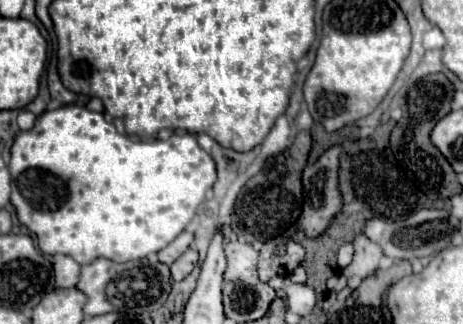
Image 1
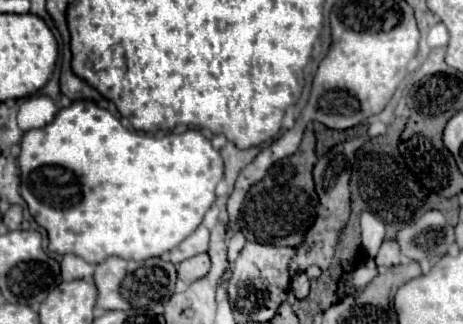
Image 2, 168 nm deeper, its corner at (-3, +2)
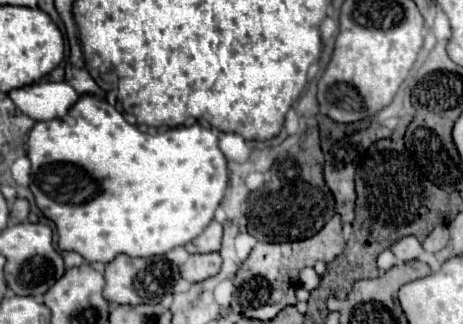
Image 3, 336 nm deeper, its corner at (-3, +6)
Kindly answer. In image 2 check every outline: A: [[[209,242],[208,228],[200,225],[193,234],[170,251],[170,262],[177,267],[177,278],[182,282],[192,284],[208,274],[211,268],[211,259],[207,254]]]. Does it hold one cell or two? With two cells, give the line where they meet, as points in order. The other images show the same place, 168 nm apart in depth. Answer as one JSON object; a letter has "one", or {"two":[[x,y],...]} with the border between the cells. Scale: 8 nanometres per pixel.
{"A":{"two":[[206,253],[202,252],[192,255],[183,259],[176,266]]}}

